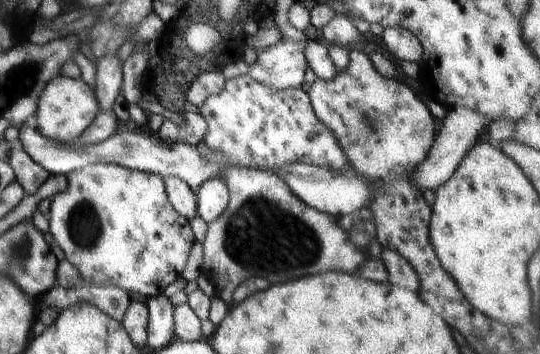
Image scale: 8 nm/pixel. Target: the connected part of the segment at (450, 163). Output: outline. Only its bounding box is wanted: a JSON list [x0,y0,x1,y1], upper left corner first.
[410,105,489,192]

